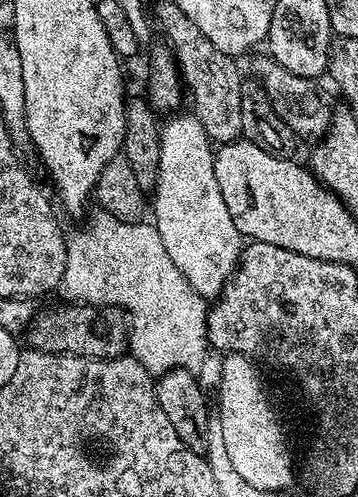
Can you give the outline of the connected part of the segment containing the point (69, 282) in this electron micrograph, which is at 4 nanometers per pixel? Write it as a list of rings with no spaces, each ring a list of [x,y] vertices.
[[[101,209],[92,211],[87,222],[66,239],[67,263],[57,287],[58,297],[61,296],[62,301],[68,303],[124,310],[129,325],[128,351],[151,376],[156,378],[179,368],[196,371],[209,352],[206,338],[208,301],[190,287],[179,268],[168,257],[155,224],[143,220],[127,223]]]

